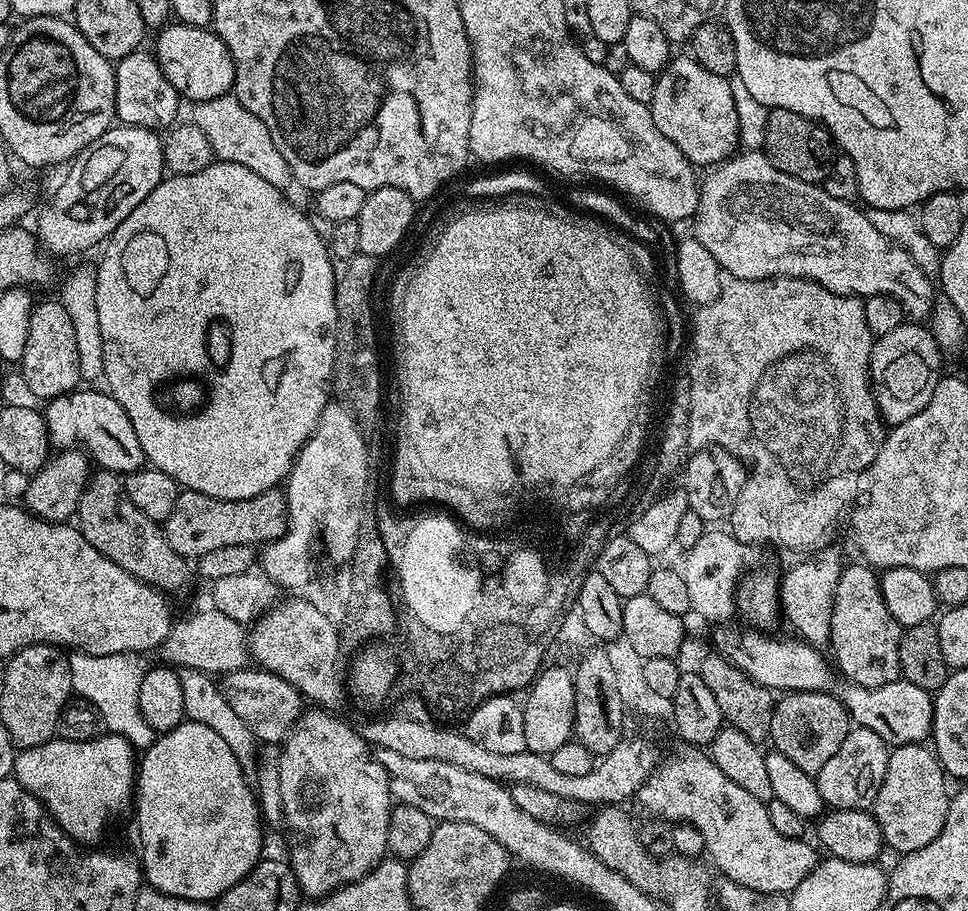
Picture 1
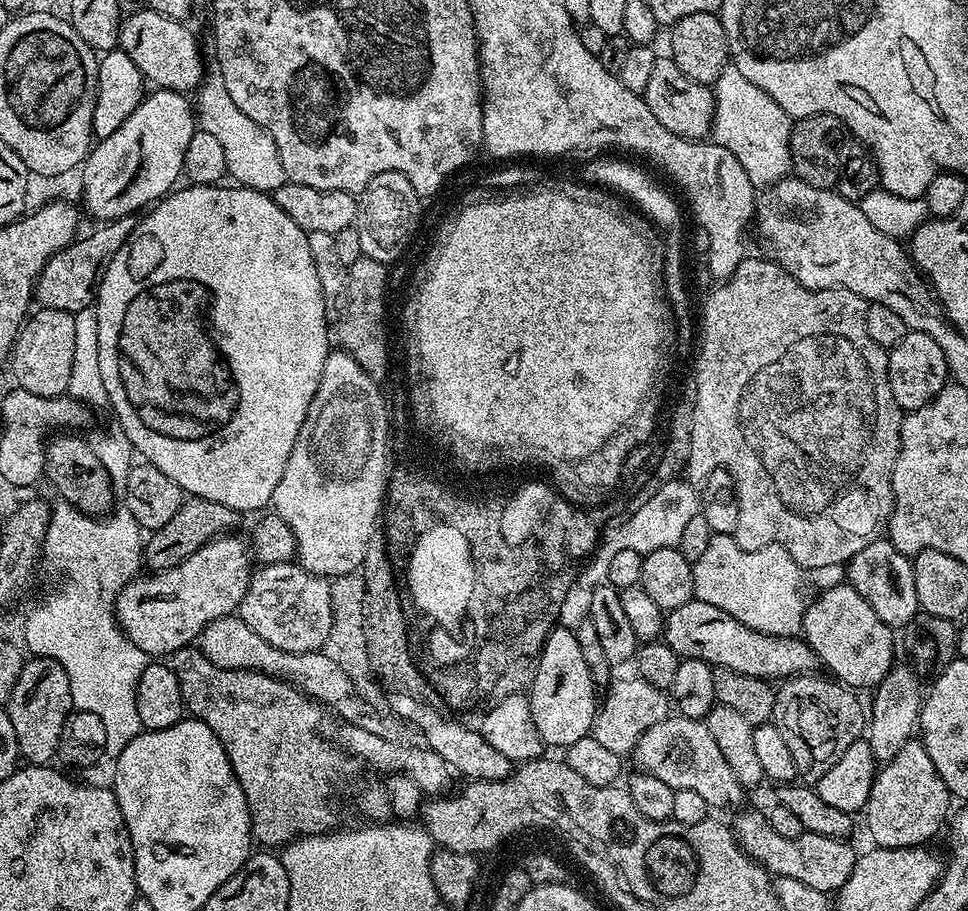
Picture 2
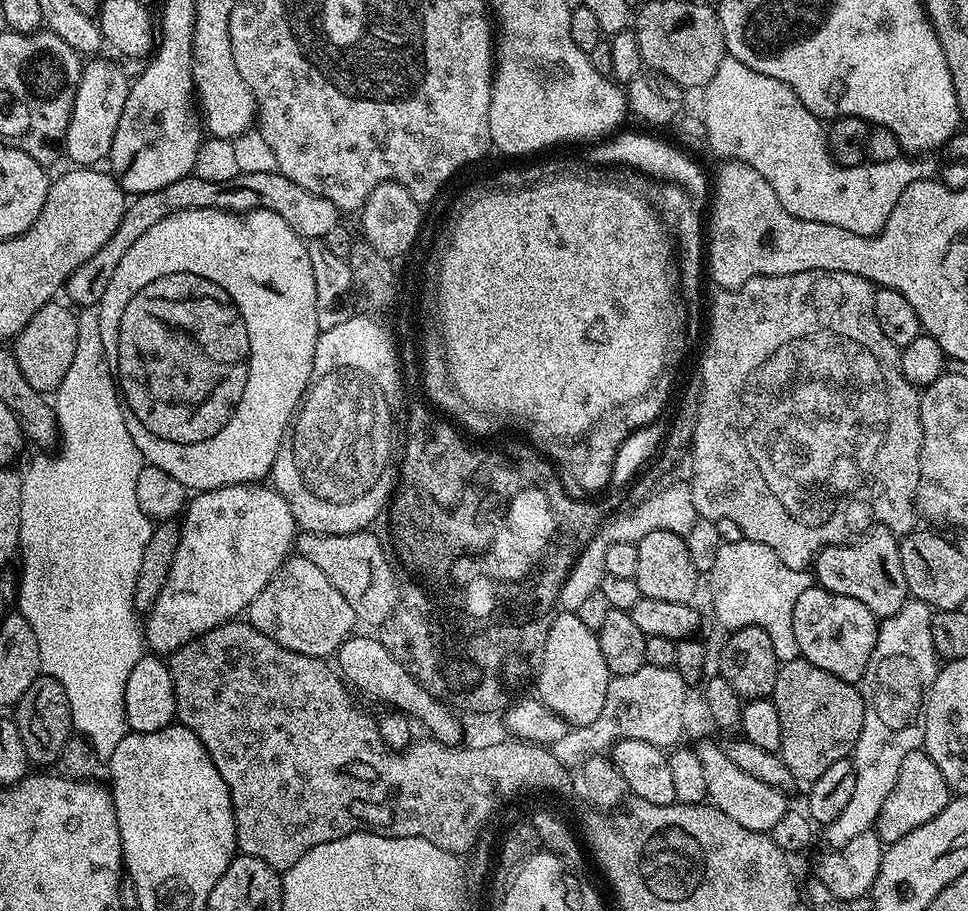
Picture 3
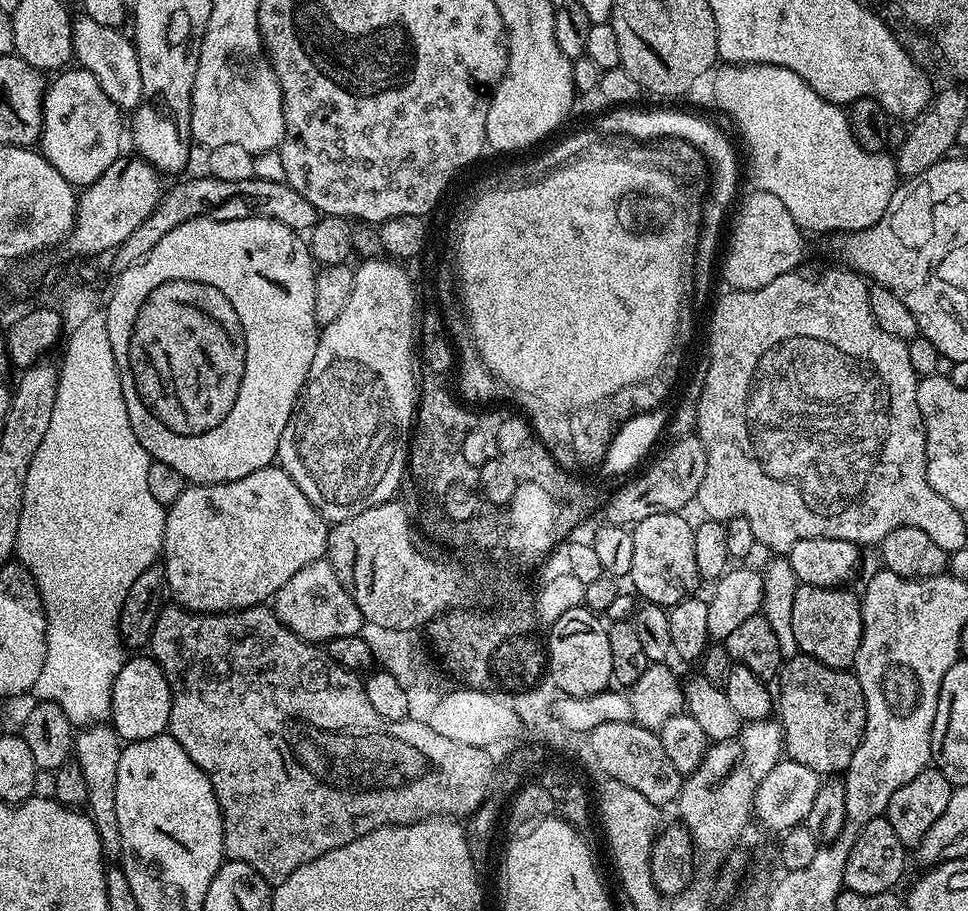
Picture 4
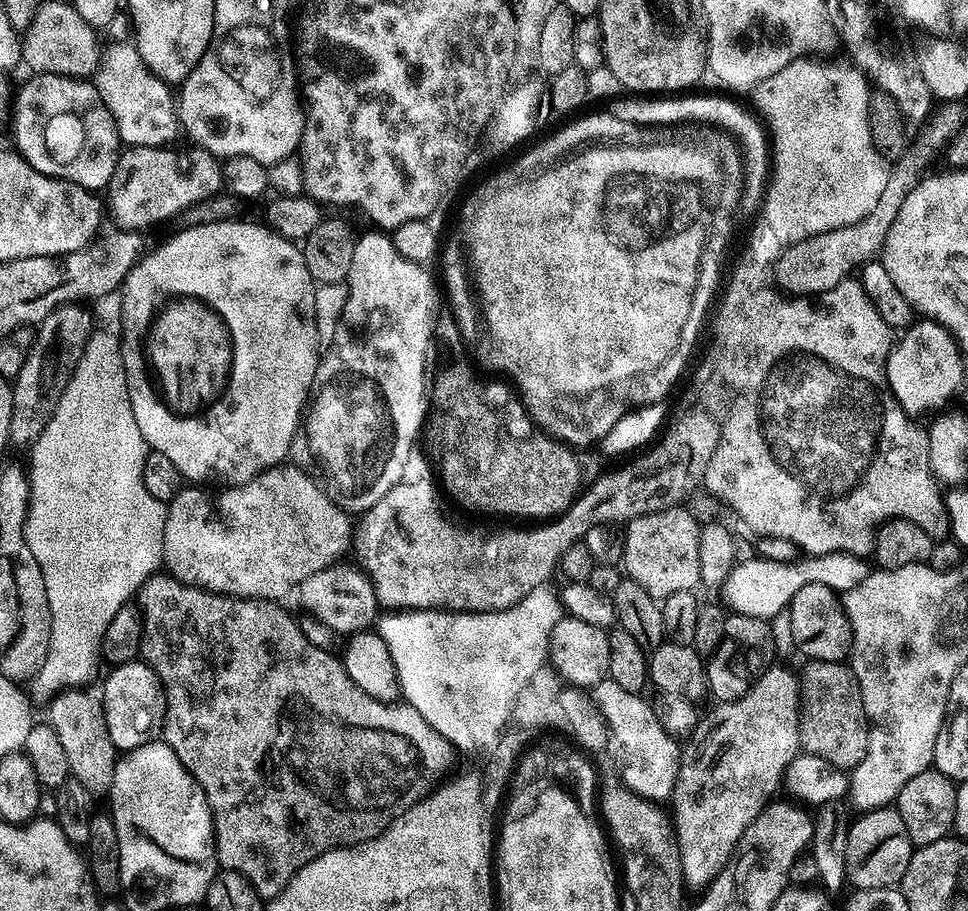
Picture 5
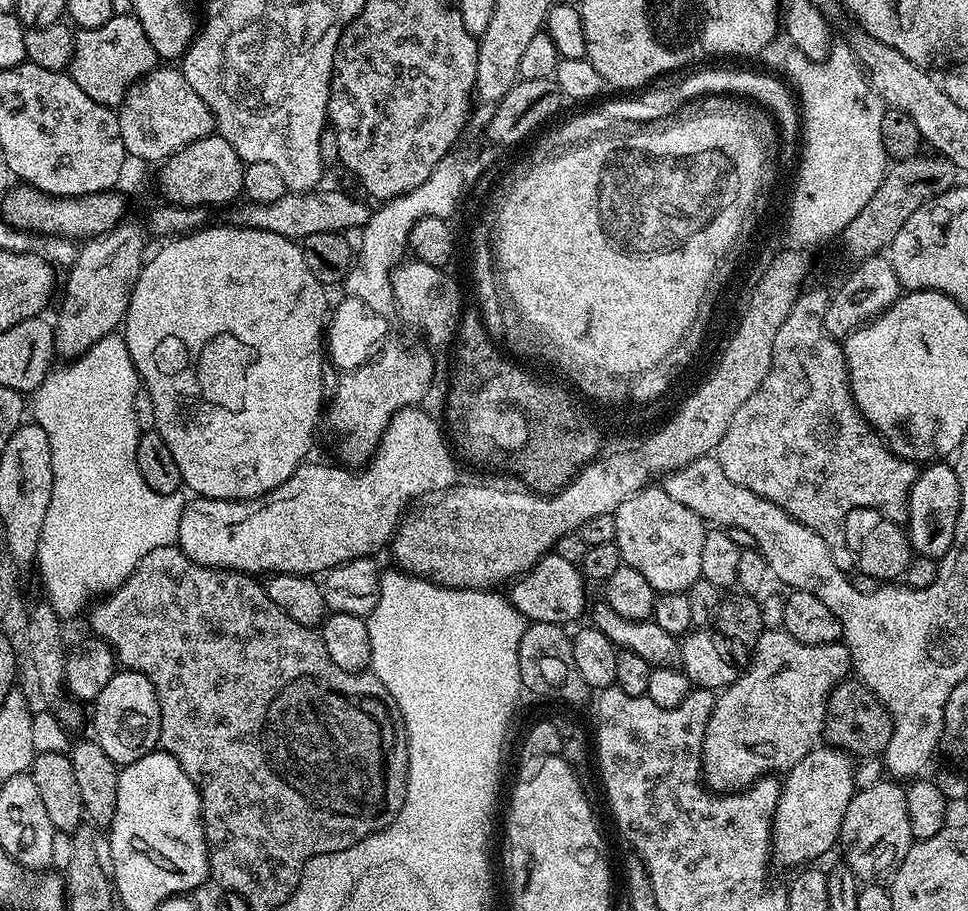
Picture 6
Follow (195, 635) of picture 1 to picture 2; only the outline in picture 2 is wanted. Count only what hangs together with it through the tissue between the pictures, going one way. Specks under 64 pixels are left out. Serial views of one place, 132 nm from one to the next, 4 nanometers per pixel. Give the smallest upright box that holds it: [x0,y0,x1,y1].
[200,614,408,742]

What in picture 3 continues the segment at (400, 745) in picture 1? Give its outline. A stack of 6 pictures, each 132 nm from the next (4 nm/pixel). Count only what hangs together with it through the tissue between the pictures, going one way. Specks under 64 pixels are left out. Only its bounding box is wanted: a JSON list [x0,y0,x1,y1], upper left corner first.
[695,744,790,833]

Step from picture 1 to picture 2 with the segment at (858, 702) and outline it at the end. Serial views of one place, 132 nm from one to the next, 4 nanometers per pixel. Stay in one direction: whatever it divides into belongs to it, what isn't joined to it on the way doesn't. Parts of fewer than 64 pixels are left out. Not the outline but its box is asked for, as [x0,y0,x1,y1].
[662,598,818,682]

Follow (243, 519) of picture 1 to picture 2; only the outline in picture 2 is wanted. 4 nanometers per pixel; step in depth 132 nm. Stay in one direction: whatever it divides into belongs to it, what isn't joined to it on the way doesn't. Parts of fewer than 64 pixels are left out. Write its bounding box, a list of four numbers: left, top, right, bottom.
[142,496,242,573]

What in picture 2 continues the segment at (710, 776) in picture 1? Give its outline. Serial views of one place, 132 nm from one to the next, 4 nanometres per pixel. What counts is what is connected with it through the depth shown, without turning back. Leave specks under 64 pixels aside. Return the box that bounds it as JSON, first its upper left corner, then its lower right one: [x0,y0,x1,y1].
[734,812,857,894]

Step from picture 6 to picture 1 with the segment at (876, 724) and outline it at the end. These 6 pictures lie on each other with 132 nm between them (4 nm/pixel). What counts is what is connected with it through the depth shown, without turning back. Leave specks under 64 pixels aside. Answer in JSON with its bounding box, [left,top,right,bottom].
[770,692,850,774]

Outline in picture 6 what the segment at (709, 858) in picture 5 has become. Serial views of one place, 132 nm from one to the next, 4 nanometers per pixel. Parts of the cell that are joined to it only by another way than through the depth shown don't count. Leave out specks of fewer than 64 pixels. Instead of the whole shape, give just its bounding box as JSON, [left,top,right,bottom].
[702,630,852,790]

